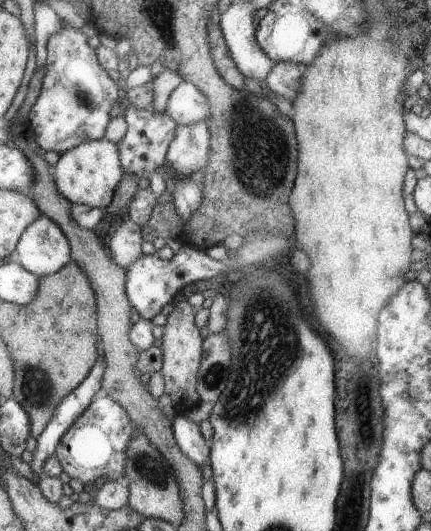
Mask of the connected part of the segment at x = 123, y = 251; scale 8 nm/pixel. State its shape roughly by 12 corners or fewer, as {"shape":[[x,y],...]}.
{"shape":[[123,219],[105,246],[125,269],[142,254],[140,227]]}

